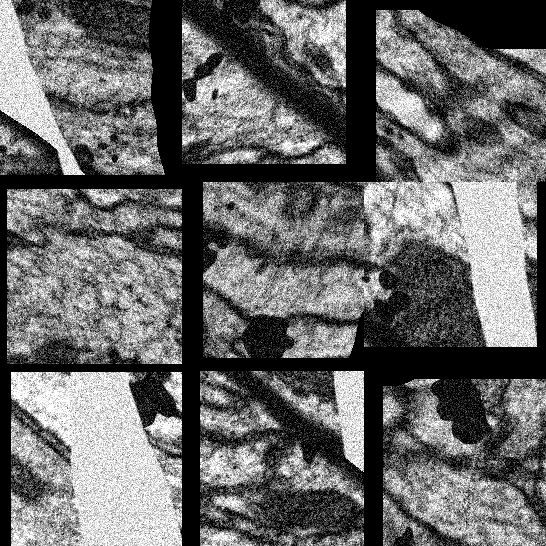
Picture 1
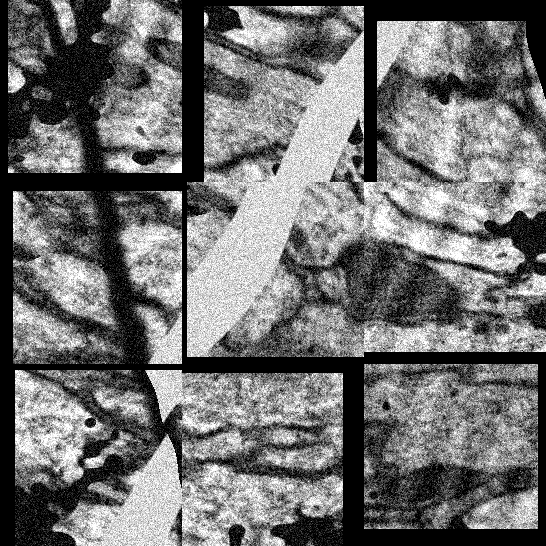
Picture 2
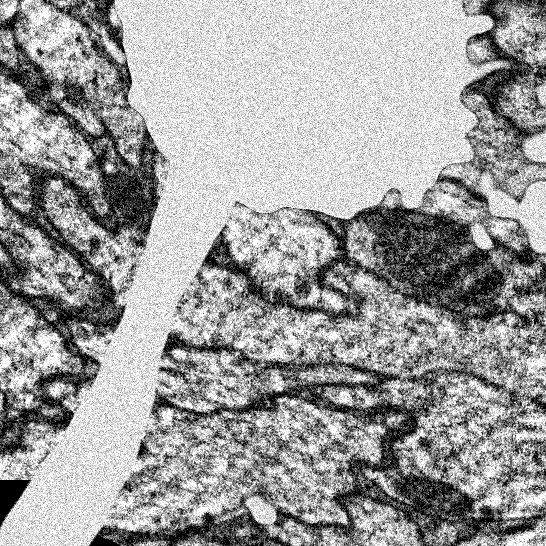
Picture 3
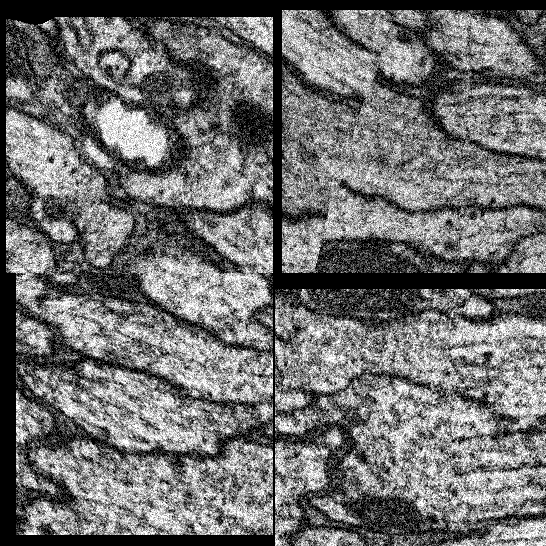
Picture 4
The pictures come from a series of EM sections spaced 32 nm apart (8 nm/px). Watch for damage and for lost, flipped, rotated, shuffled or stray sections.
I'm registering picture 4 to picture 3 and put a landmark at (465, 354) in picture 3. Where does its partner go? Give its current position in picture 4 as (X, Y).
(384, 355)

